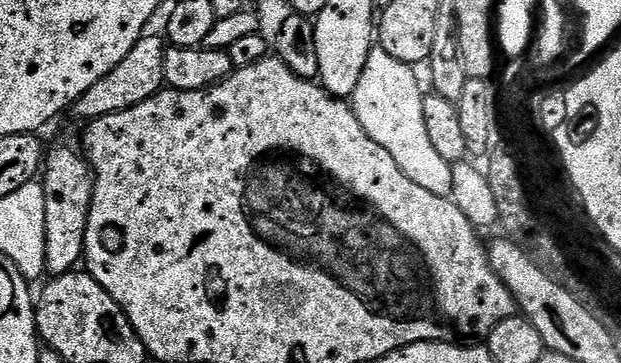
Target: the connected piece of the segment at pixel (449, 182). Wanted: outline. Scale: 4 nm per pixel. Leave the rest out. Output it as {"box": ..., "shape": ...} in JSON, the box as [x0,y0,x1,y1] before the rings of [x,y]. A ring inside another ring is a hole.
{"box":[350,47,453,197],"shape":[[[373,47],[366,58],[366,66],[362,70],[362,78],[358,78],[358,86],[350,98],[350,103],[358,122],[362,122],[362,130],[388,151],[390,158],[398,162],[398,170],[410,178],[410,182],[418,182],[430,194],[451,197],[453,187],[452,165],[434,150],[430,142],[430,134],[426,131],[426,117],[422,115],[422,102],[426,95],[420,89],[420,80],[416,77],[417,69],[406,62],[398,62],[398,58],[390,58],[386,50]]]}

